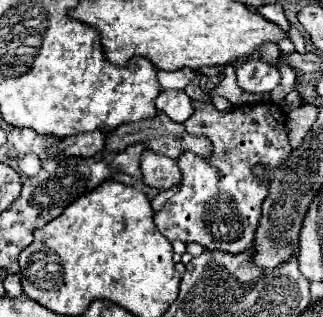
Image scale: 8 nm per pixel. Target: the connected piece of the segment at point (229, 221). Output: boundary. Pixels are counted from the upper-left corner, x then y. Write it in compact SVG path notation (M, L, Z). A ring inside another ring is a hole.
M196 100L194 114L184 126L190 134L208 136L214 144L214 154L210 162L189 151L180 155L177 160L182 173L180 188L154 216L154 224L170 242L198 242L206 250L240 254L252 244L262 214L260 206L268 194L268 186L252 174L252 168L256 164L276 166L290 154L286 112L272 102L244 104L228 112L218 112L214 104ZM218 170L222 172L222 178L218 178Z

